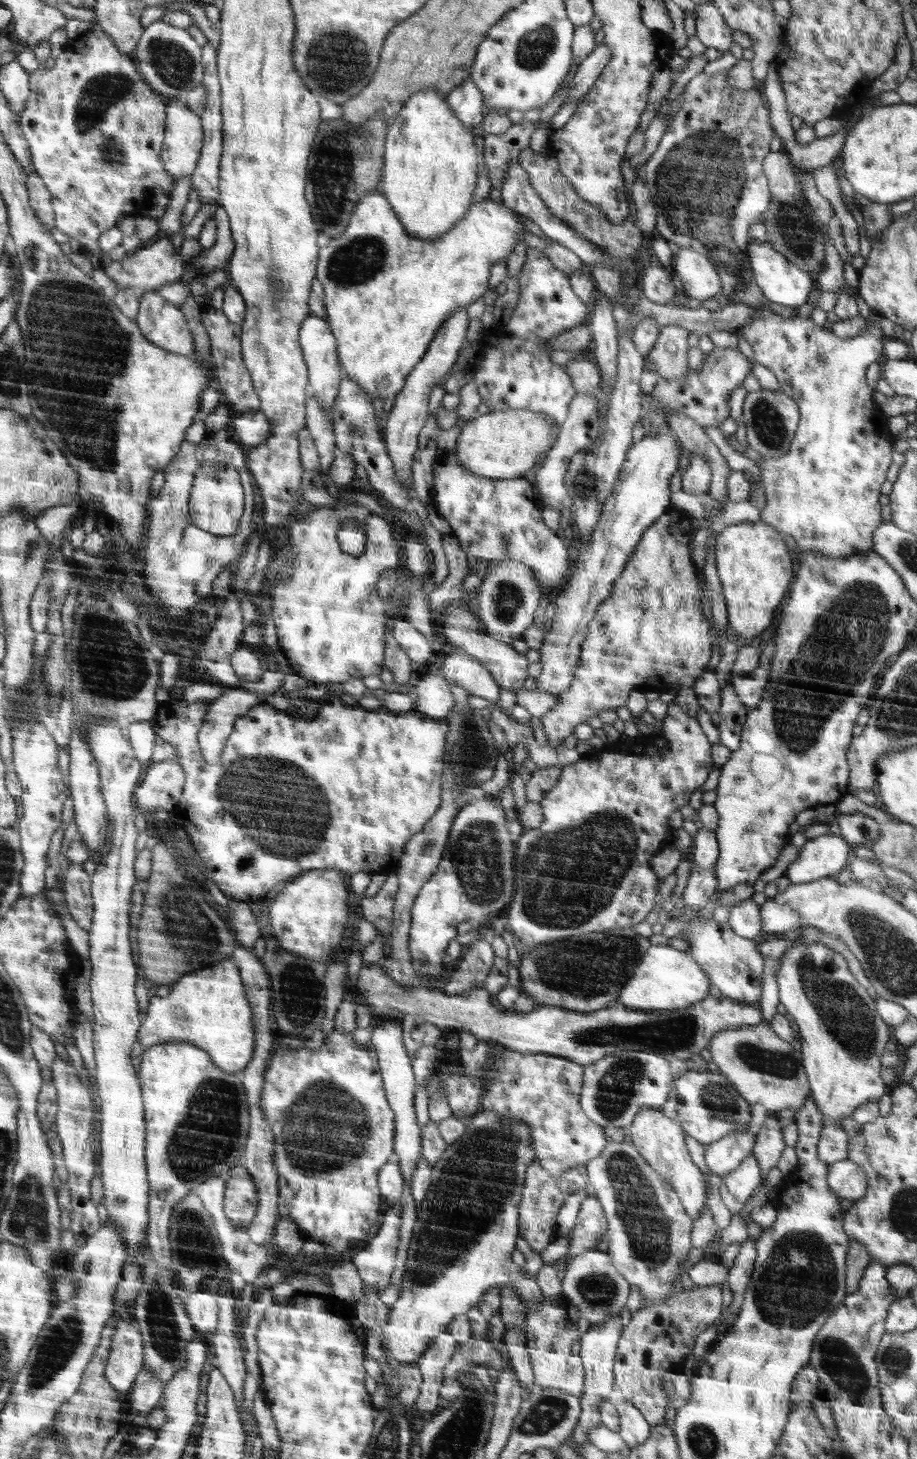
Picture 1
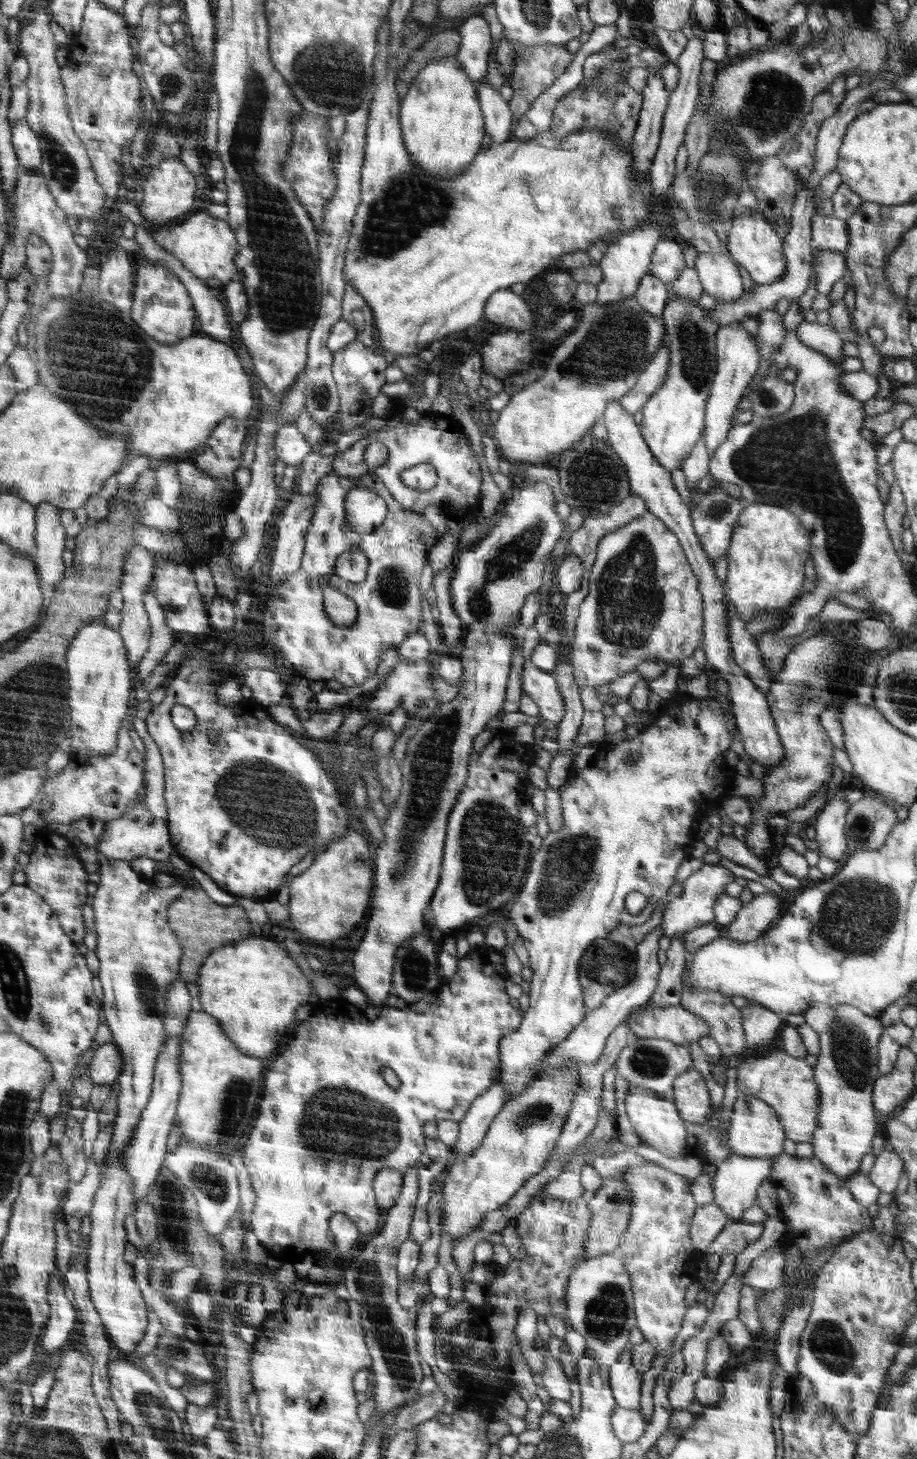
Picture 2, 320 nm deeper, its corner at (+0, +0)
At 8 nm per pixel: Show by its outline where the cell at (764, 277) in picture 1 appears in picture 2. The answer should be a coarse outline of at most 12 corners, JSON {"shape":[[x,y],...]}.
{"shape":[[758,208],[732,219],[726,244],[758,286],[787,275],[783,239]]}

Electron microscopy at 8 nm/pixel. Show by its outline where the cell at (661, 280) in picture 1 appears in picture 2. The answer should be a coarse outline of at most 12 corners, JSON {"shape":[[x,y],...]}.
{"shape":[[661,238],[649,274],[669,287],[685,268],[684,243]]}

